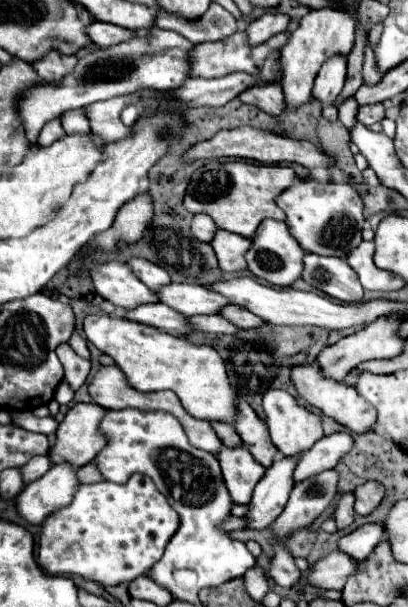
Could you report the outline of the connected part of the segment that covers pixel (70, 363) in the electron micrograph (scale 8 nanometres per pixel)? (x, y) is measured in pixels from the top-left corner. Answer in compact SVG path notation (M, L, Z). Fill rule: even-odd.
M61 344L57 348L57 356L59 356L59 360L63 364L63 370L65 370L63 382L67 382L71 386L71 390L79 390L89 376L91 362L77 356L69 344Z

